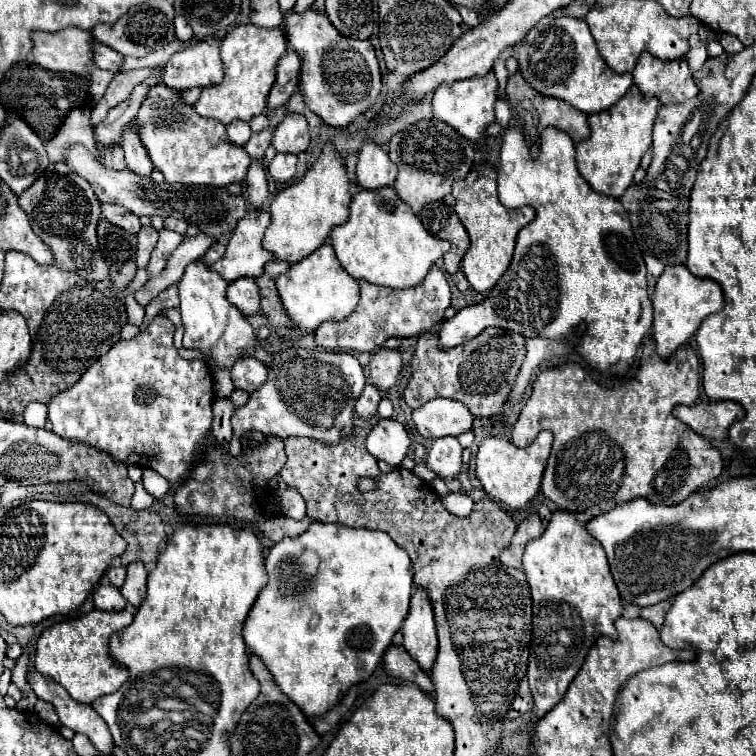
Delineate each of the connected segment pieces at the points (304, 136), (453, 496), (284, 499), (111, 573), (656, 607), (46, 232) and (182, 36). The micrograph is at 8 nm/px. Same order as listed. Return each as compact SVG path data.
M285 114L285 120L275 128L271 144L277 152L299 154L309 146L309 128L303 114Z
M449 492L445 496L439 496L439 500L441 500L443 508L447 512L451 512L453 516L467 516L473 508L473 500L463 492Z
M287 488L287 490L279 496L279 506L281 506L283 516L295 518L295 520L305 518L305 502L301 500L301 496L291 494L291 488Z
M111 566L105 574L105 582L113 584L115 588L119 588L125 582L125 568L123 566Z
M661 600L661 602L653 604L653 606L641 608L641 616L643 616L645 620L653 622L653 626L659 630L659 628L663 626L663 622L665 622L665 614L669 612L669 608L671 608L671 602L669 602L669 600Z
M49 164L35 184L17 196L19 206L25 210L33 232L51 248L55 264L63 270L79 272L85 280L109 280L103 256L97 248L97 220L101 216L101 202L97 200L91 184L73 172L67 164Z
M175 16L175 34L179 40L189 40L193 36L191 26L187 24L187 20L183 20L183 16Z

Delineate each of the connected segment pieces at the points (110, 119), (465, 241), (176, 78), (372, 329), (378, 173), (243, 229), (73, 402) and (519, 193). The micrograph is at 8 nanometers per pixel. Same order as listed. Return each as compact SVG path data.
M151 78L151 80L145 80L143 84L135 86L135 90L131 92L131 96L125 102L117 104L115 108L111 108L109 114L105 116L105 120L95 124L95 128L93 128L95 130L95 138L97 138L97 142L103 148L121 142L121 136L123 136L125 128L133 122L141 102L143 102L143 96L147 94L147 88L157 84L157 82L159 82L159 78Z
M433 202L427 208L423 208L419 218L429 234L451 242L451 250L443 256L443 260L445 260L445 270L449 274L455 274L461 266L463 254L469 248L469 234L463 228L461 220L457 218L455 210L445 202Z
M197 42L195 46L175 52L169 62L165 64L165 76L163 76L163 84L175 88L175 90L189 90L189 88L205 88L211 84L217 84L223 80L223 62L219 56L219 44L217 42Z
M433 266L425 280L415 288L405 290L391 290L383 286L375 286L367 280L359 282L361 286L361 300L357 308L343 320L343 322L323 322L315 330L315 342L327 350L357 350L357 352L375 352L385 344L389 338L399 336L419 336L431 332L443 322L443 312L449 308L451 290L447 284L445 274Z
M373 140L363 142L357 158L357 182L361 188L375 190L395 182L397 166L389 160L387 152Z
M253 210L241 218L227 242L225 256L211 264L211 270L219 272L229 282L243 276L261 276L263 266L275 258L263 248L263 234L269 226L271 214L267 210Z
M159 314L149 324L149 330L139 332L131 340L119 340L107 354L97 358L93 366L67 390L55 394L49 408L51 430L63 438L85 442L97 450L105 450L125 464L155 466L155 470L169 480L169 484L183 484L203 452L205 438L211 430L214 382L205 362L185 360L173 346L173 322Z
M507 128L503 134L501 156L499 156L499 198L507 208L533 206L537 216L531 224L519 231L513 262L501 276L497 286L479 304L461 308L451 320L445 320L439 330L439 348L449 350L465 344L469 338L483 332L487 326L499 326L503 330L515 330L525 338L547 336L547 338L569 338L579 324L585 324L585 338L573 338L579 354L599 372L625 374L635 360L637 346L643 336L651 330L653 308L647 298L645 262L635 244L631 222L627 212L619 206L621 202L603 196L587 184L575 164L575 144L571 136L559 132L559 128L547 128L537 138L539 156L531 154L531 146L523 134L523 128Z

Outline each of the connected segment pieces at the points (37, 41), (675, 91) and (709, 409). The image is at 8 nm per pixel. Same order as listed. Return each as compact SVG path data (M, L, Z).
M71 26L59 32L33 32L31 38L31 52L41 68L53 72L87 74L87 66L93 62L91 32Z
M643 52L633 70L633 78L647 98L657 96L661 104L679 104L699 92L685 56L677 60L661 60Z
M699 402L695 406L675 406L673 414L691 426L703 438L727 438L729 426L737 420L743 420L745 412L737 402Z

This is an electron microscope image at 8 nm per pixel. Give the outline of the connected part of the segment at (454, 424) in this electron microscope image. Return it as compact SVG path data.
M435 398L413 410L413 422L423 438L437 440L445 436L459 436L471 432L475 416L461 402L449 398Z

